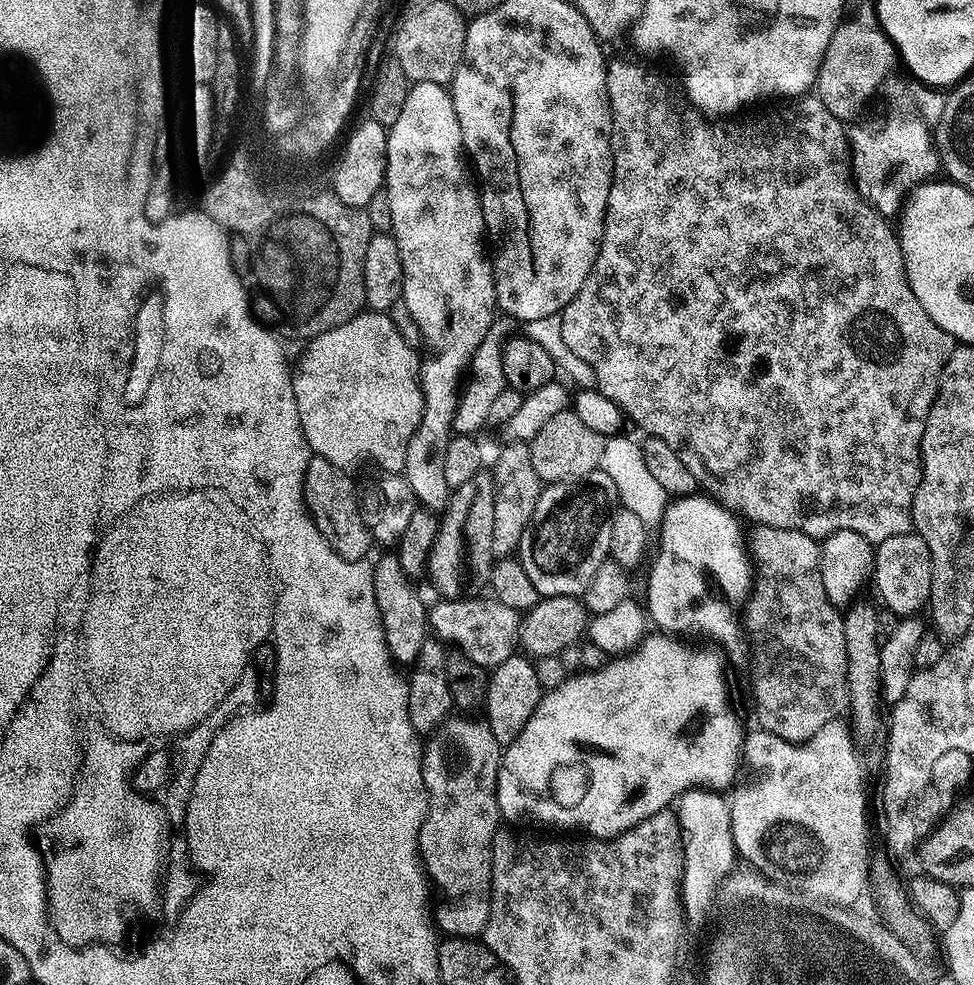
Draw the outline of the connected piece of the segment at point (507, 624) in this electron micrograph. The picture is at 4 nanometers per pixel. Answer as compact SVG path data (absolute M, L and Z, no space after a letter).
M472 596L469 600L460 599L440 598L436 605L433 603L429 607L428 626L435 639L448 646L456 645L460 652L470 658L470 662L478 662L478 666L486 670L506 662L506 658L513 656L518 648L521 613L510 606L502 606L502 602L494 598L483 600L480 596Z

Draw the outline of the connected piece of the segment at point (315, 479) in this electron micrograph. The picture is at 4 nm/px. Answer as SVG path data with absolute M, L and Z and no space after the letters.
M313 455L308 461L308 473L304 475L304 503L322 538L339 556L347 560L362 560L369 555L368 547L374 544L372 533L366 520L364 524L360 517L360 508L356 505L356 488L348 474L328 464L326 458Z

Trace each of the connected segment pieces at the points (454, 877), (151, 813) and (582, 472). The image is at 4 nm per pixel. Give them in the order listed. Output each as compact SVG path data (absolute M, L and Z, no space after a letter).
M452 714L447 720L442 721L436 729L427 737L422 748L420 761L422 762L422 778L428 791L428 813L424 819L424 825L420 831L420 859L424 866L424 871L430 881L431 887L440 891L440 901L434 904L434 924L441 933L448 936L462 936L465 938L476 938L483 933L488 915L490 914L490 898L492 897L492 843L496 829L501 827L502 817L498 798L496 797L496 787L498 786L498 774L502 767L502 746L490 734L490 726L487 719L479 718L475 720L472 714Z
M96 734L94 743L88 751L88 768L84 768L84 784L80 784L80 792L76 792L76 800L72 800L68 811L60 816L59 820L53 821L42 833L42 844L45 847L45 855L42 859L42 871L46 877L46 899L48 902L48 920L52 928L58 934L58 938L64 944L69 944L72 948L86 948L89 946L116 946L120 939L131 930L132 924L139 925L140 912L148 912L152 904L156 904L156 872L160 872L160 856L164 856L164 816L160 816L160 808L152 808L148 800L140 800L132 788L128 788L128 768L144 756L144 748L136 748L136 744L114 744L116 737L106 739L104 734Z
M575 410L556 414L550 418L550 422L546 422L546 426L542 426L542 430L538 430L538 434L534 434L528 444L530 462L534 462L534 474L538 474L545 485L563 480L583 481L592 471L599 469L605 439L602 434L598 434L598 430L590 430L590 426L578 418Z

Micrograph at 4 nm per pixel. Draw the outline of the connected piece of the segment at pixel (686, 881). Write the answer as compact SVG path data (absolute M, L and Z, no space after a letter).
M693 790L679 797L680 830L684 833L684 877L680 894L685 913L704 912L713 907L716 889L727 878L738 860L732 841L730 804L712 790Z

